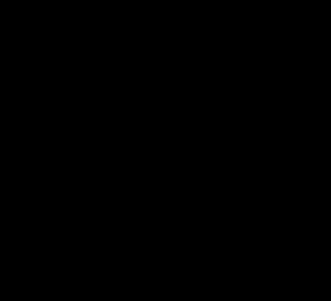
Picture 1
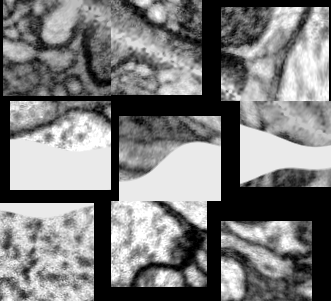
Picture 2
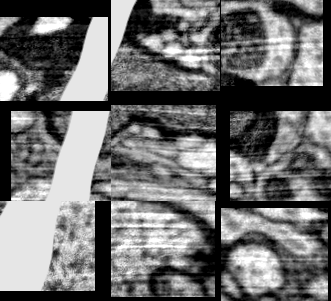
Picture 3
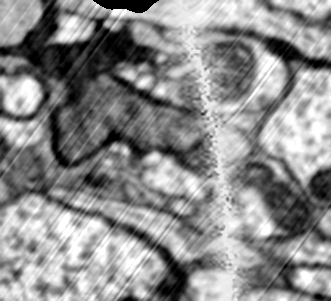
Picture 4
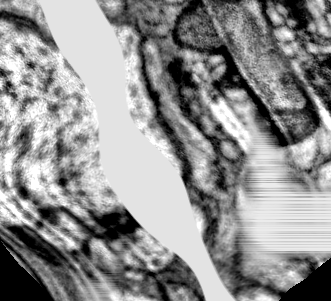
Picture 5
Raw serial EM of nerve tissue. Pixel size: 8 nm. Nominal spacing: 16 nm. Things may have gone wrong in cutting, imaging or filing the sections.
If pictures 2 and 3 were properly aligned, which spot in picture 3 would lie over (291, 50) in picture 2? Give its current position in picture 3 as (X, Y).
(293, 74)

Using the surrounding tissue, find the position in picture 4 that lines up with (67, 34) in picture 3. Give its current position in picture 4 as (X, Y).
(87, 46)

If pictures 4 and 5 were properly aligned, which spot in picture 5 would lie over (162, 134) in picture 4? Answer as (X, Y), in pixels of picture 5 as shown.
(262, 83)

